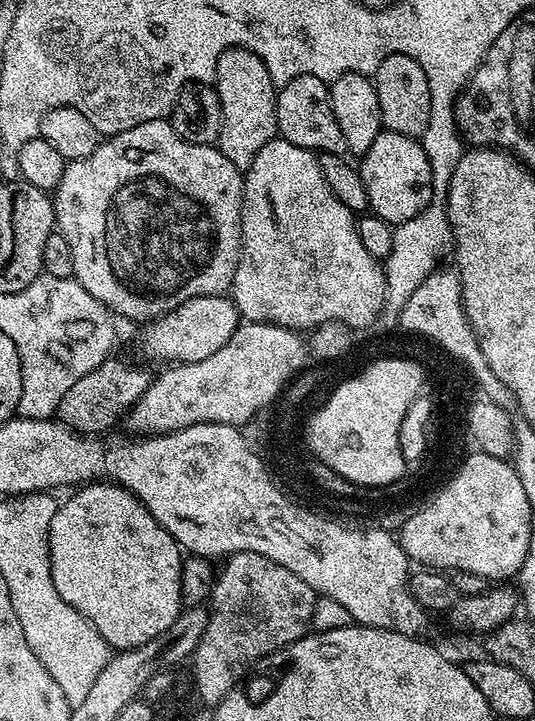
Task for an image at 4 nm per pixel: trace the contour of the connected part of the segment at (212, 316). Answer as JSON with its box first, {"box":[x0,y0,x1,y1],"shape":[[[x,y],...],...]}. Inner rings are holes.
{"box":[143,294,242,364],"shape":[[[224,294],[199,296],[182,302],[182,306],[143,325],[145,354],[164,361],[164,364],[188,363],[210,358],[211,354],[220,350],[230,340],[228,332],[234,334],[232,324],[238,327],[242,322],[240,311],[236,309],[232,312],[235,307],[236,303]]]}

